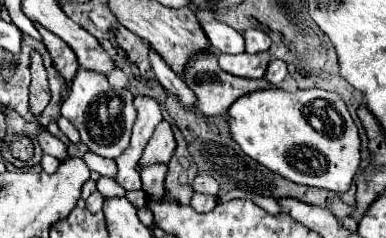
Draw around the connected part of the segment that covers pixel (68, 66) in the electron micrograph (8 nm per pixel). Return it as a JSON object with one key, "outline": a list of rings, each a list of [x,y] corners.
{"outline":[[[35,23],[35,27],[37,27],[37,31],[39,31],[39,35],[41,35],[43,43],[45,43],[45,47],[49,49],[49,53],[53,57],[53,65],[61,71],[61,75],[67,79],[67,83],[71,83],[73,75],[79,69],[79,63],[77,63],[75,53],[71,51],[71,47],[63,39],[59,39],[55,33],[47,31],[43,25]]]}

